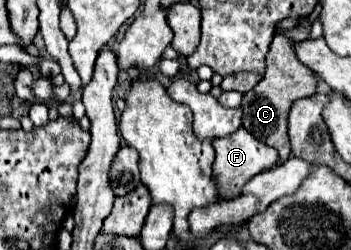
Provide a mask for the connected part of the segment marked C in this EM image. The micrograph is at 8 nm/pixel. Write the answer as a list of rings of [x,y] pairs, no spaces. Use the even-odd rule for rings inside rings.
[[[282,34],[274,36],[274,40],[270,44],[270,52],[266,56],[266,72],[264,72],[262,80],[248,94],[244,94],[244,100],[242,100],[244,128],[254,138],[258,138],[264,144],[278,150],[278,156],[280,156],[278,164],[286,162],[290,156],[290,140],[286,134],[286,124],[288,124],[288,112],[290,112],[292,102],[298,98],[312,96],[318,86],[318,78],[314,76],[312,70],[308,70],[306,66],[302,66],[302,62],[298,62],[292,46],[294,46],[294,42],[288,40],[286,36],[282,36]]]

